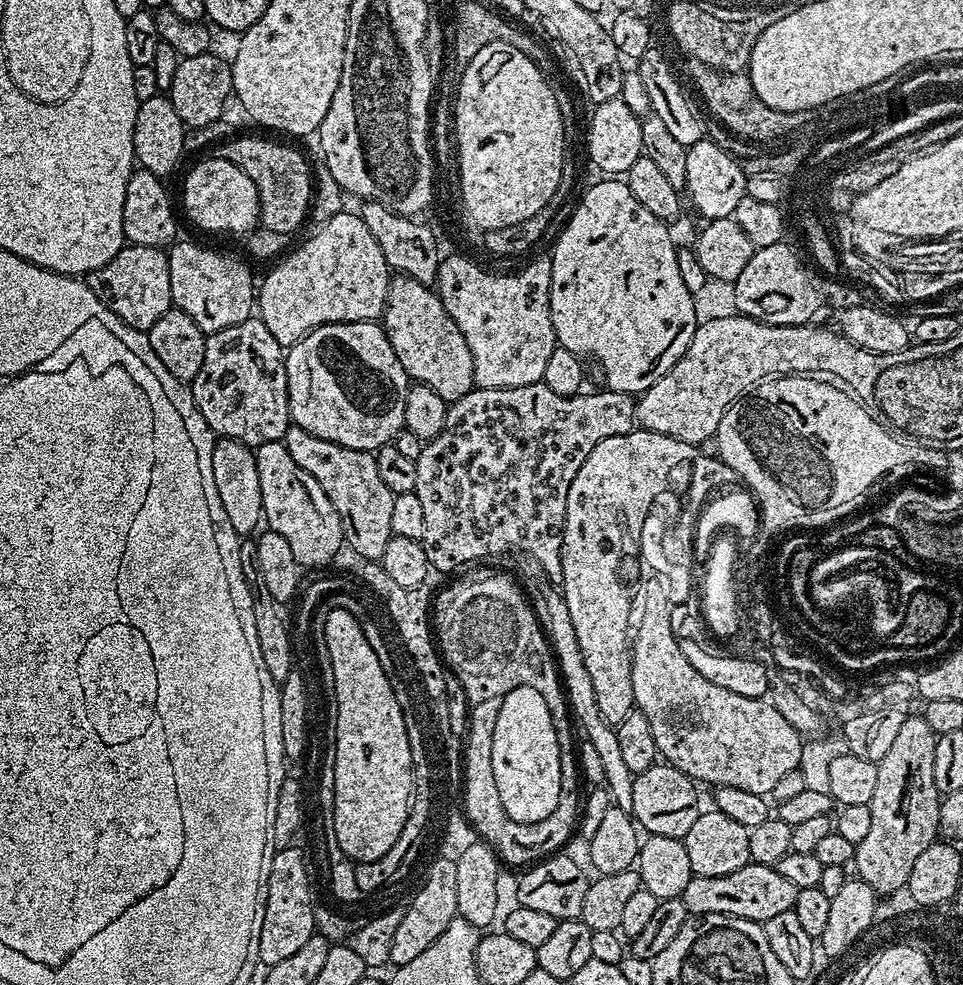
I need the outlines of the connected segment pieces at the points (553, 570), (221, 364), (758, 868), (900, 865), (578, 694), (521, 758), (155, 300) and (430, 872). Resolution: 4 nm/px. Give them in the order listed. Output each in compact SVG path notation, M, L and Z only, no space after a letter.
M543 382L530 386L514 386L513 388L473 387L472 391L467 392L462 398L449 403L442 432L423 445L421 454L415 461L418 466L418 482L415 492L422 502L424 528L426 529L419 541L426 550L429 565L435 571L437 568L440 572L453 571L452 573L455 573L460 570L455 570L455 568L460 568L463 564L472 564L475 560L482 559L483 556L496 556L499 552L508 552L513 548L516 552L525 552L556 583L553 585L563 585L562 538L564 537L564 519L566 518L566 494L570 494L570 482L574 482L574 474L578 474L578 470L582 470L582 462L586 462L586 458L590 458L590 450L594 450L594 446L598 446L598 442L602 442L602 438L631 432L637 423L636 400L629 393L603 391L585 391L583 394L563 396L554 394L554 390L550 390L550 386L546 386Z
M259 318L226 326L206 339L202 370L190 382L192 397L202 418L217 437L237 440L249 446L283 441L292 415L288 405L285 349L274 342Z
M749 862L742 866L742 870L734 870L734 874L693 876L690 882L686 882L682 899L692 916L730 914L738 918L763 922L775 918L777 914L791 912L797 891L794 882L782 878L782 874L778 874L775 866Z
M905 715L902 727L886 758L878 764L878 783L874 798L868 804L872 825L866 838L856 845L855 875L881 897L907 889L910 870L926 850L937 843L940 792L934 786L934 746L937 736L930 730L923 715Z
M559 591L543 593L549 611L546 621L546 635L550 641L551 651L556 651L556 664L560 667L559 679L562 681L564 695L568 702L568 711L575 723L584 733L583 739L589 740L599 753L603 763L605 780L603 787L611 796L611 803L624 812L631 813L634 802L634 774L624 764L620 753L618 734L615 727L602 718L602 710L598 710L598 702L594 699L594 685L590 683L590 673L586 671L586 662L582 662L582 650L578 650L578 638L574 635L574 622L570 622L570 610L566 610L566 602Z
M523 684L501 696L500 709L492 731L492 755L490 757L490 783L498 790L498 798L502 798L502 806L514 822L533 824L542 822L554 814L554 810L562 803L562 785L564 774L561 771L560 739L554 730L552 711L542 698L539 687L534 684Z
M128 244L118 254L114 254L114 258L106 262L106 266L96 272L89 272L86 283L119 320L139 332L148 333L150 326L154 326L154 322L158 322L158 318L162 318L162 314L166 314L173 307L170 262L167 251L163 248Z
M436 858L427 865L420 888L411 893L407 901L407 908L402 914L402 922L398 922L398 930L394 933L394 942L390 942L391 963L396 966L412 964L414 958L418 958L418 954L422 954L428 947L434 946L438 938L442 938L442 930L446 930L446 926L450 926L450 922L457 919L457 910L458 870L456 861Z

